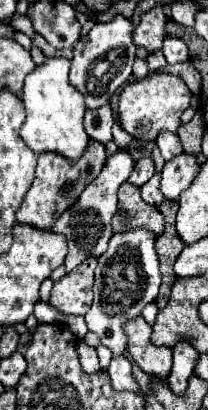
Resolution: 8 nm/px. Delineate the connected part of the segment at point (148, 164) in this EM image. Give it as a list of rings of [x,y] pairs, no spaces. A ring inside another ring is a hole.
[[[140,158],[138,162],[136,162],[136,166],[134,166],[134,172],[132,172],[132,176],[128,178],[128,182],[130,184],[134,184],[134,186],[142,186],[142,184],[146,184],[152,176],[154,176],[154,162],[152,162],[152,158]]]

